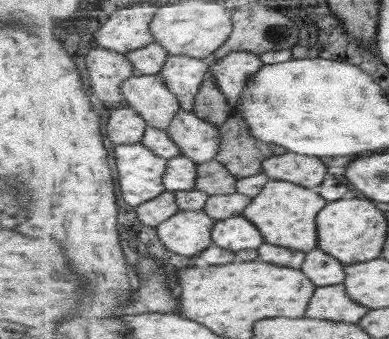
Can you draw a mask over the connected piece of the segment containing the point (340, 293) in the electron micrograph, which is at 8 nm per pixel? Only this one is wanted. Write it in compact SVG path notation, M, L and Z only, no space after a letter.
M345 284L318 287L306 316L313 319L329 319L359 323L372 309L355 301Z

